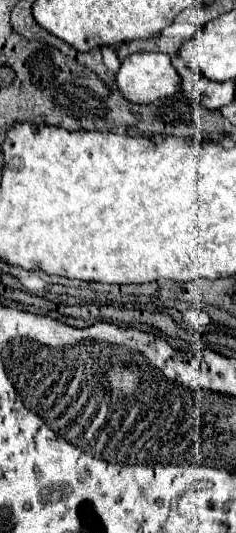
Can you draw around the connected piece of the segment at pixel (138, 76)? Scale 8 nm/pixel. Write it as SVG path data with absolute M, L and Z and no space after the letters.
M137 52L121 60L119 70L115 72L115 82L123 98L133 104L151 104L159 98L173 96L181 88L181 78L171 64L171 58L161 52Z

